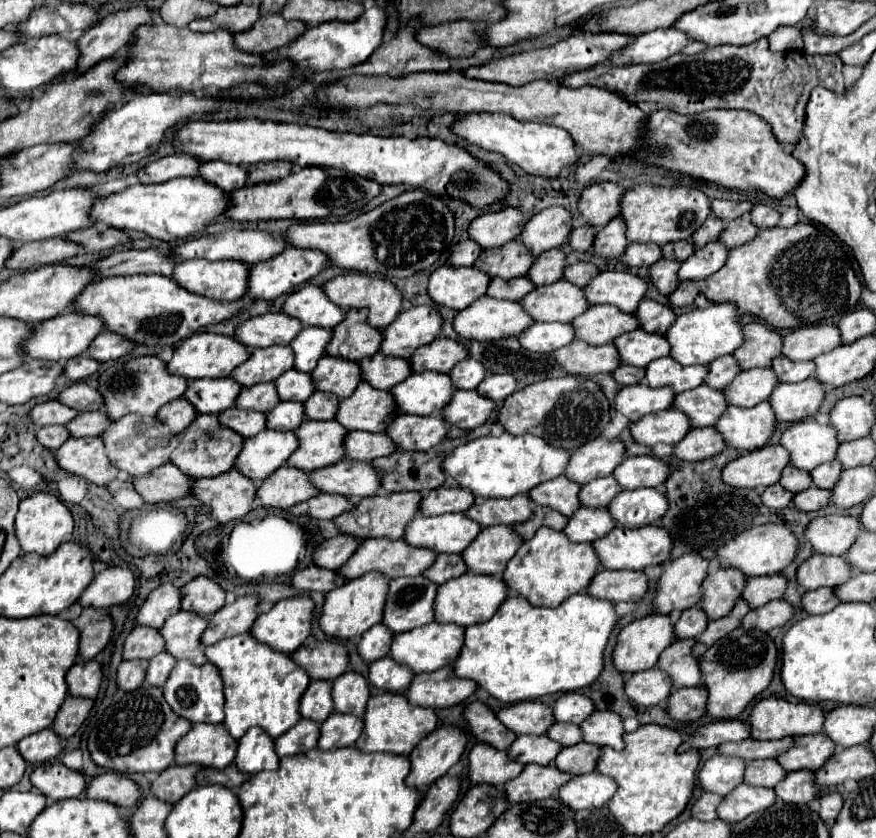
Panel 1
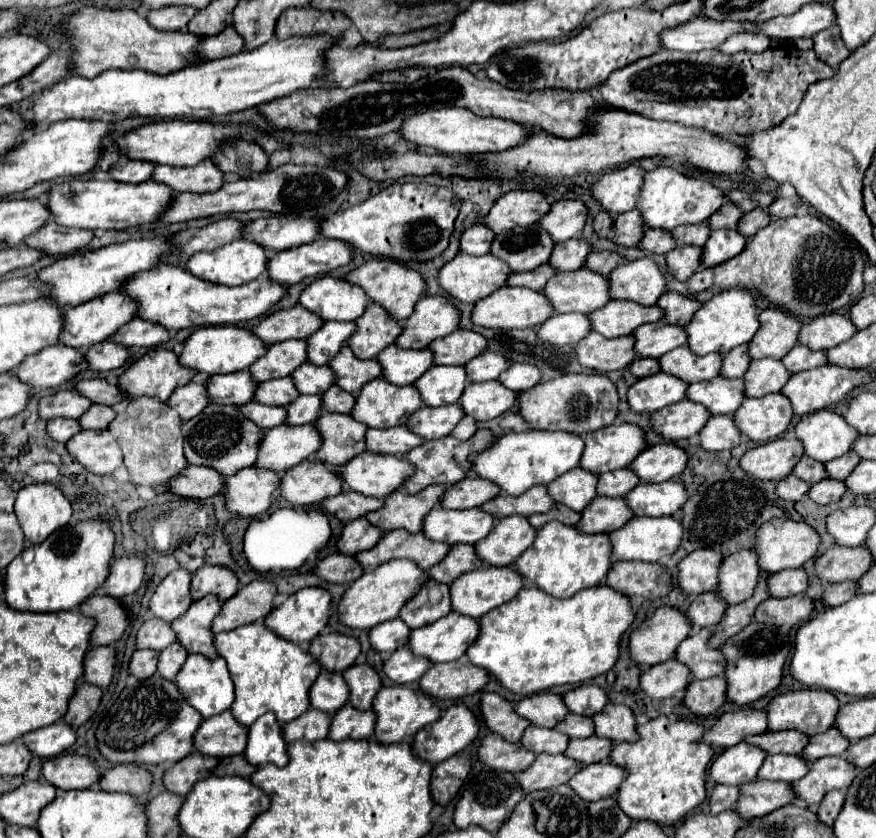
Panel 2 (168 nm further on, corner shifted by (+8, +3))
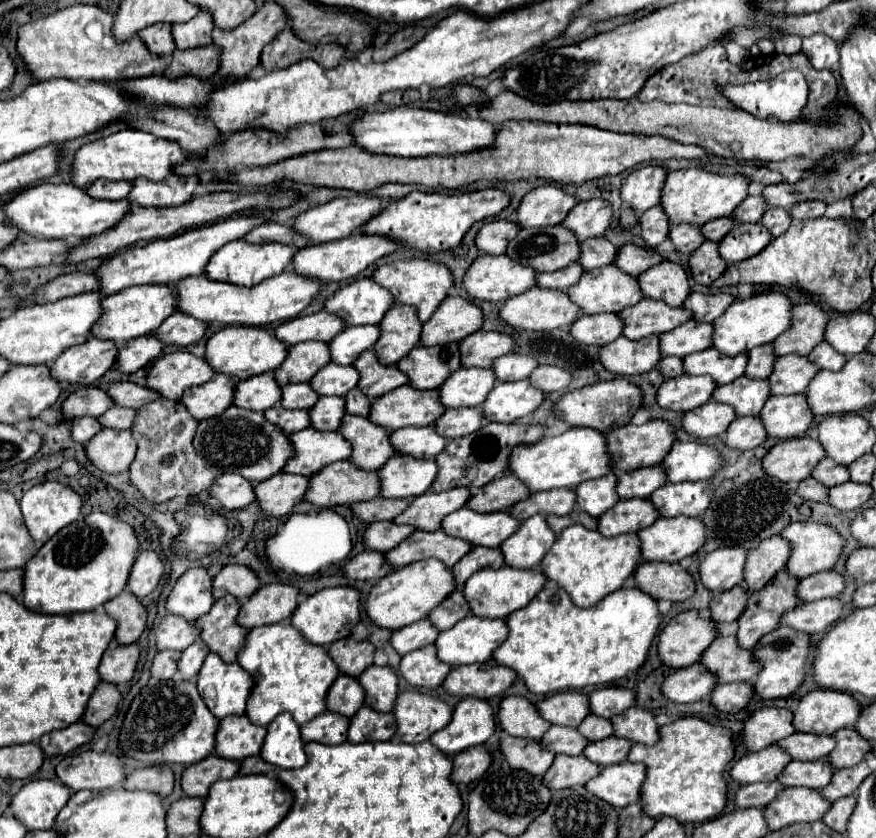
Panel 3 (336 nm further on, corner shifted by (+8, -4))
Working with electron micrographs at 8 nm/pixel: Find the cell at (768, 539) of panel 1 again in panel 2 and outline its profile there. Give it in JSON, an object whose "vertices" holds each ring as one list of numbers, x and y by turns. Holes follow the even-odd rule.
{"vertices":[[775,518,763,524,763,528,759,528,759,532,755,534,755,544,751,548,755,548,759,556,761,572,779,572,785,568,801,568,809,558,813,558,819,548,819,536,805,522,795,522,789,518]]}

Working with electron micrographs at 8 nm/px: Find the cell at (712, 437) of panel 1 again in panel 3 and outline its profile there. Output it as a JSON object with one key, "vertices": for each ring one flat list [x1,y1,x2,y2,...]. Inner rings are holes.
{"vertices":[[759,415,739,417,735,419,725,435,725,443,733,449,755,449,767,439,767,431,763,427,763,419]]}

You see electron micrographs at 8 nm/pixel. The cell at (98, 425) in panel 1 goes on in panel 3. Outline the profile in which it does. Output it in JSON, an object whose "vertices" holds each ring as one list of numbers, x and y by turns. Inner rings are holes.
{"vertices":[[113,405,105,415,99,417,103,427,111,427,111,429,131,429,133,421,135,421,137,409,127,409,127,407,119,407]]}

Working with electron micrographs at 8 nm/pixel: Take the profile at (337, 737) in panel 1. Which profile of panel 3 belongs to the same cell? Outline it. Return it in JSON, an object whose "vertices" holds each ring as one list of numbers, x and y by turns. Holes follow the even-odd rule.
{"vertices":[[361,707,349,725,349,741,365,743,365,741,389,741,395,735,395,715,379,713,371,707]]}

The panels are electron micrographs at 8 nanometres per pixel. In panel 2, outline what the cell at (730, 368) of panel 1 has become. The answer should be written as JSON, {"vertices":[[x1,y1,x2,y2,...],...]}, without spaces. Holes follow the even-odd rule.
{"vertices":[[739,346,733,348,731,352,723,354,723,368,719,372,719,376,723,378,741,378,749,366,751,358,747,356,747,346]]}

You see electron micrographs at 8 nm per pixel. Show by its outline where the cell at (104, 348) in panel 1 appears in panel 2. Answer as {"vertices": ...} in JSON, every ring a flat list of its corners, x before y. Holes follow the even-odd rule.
{"vertices":[[135,318,131,320,131,324,123,324,123,328,119,328,119,332,111,336,111,340,115,340,117,344,123,344,123,348,135,348,135,346,151,348,167,342,169,332,159,324,151,324]]}

